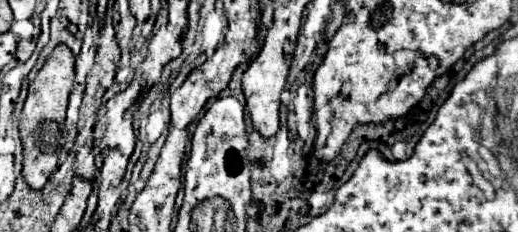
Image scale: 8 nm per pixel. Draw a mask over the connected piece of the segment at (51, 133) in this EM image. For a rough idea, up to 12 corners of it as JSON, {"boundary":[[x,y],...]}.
{"boundary":[[57,45],[19,117],[23,177],[41,189],[63,147],[75,55]]}

